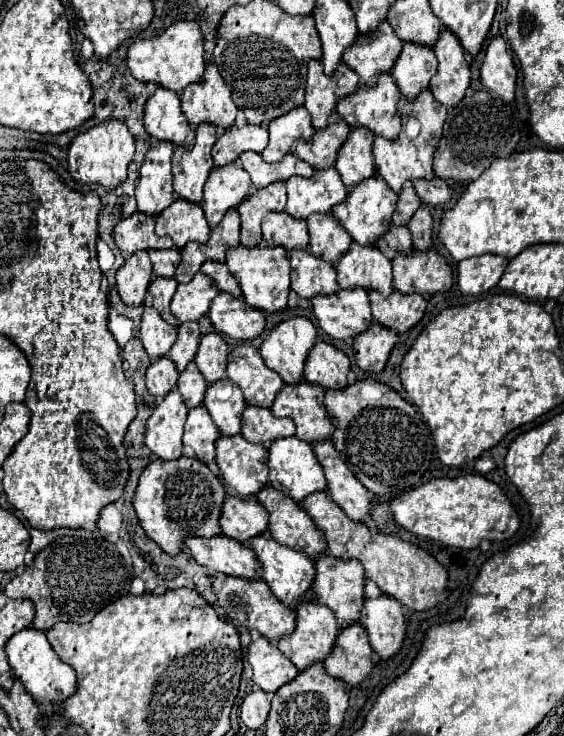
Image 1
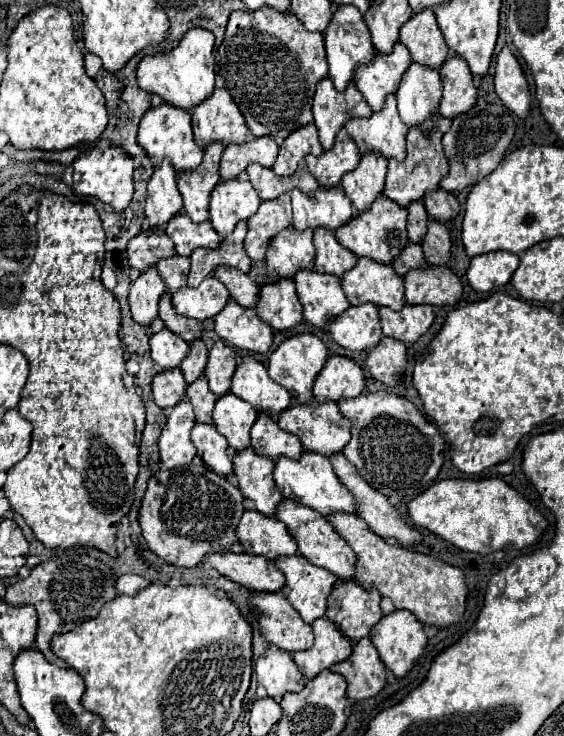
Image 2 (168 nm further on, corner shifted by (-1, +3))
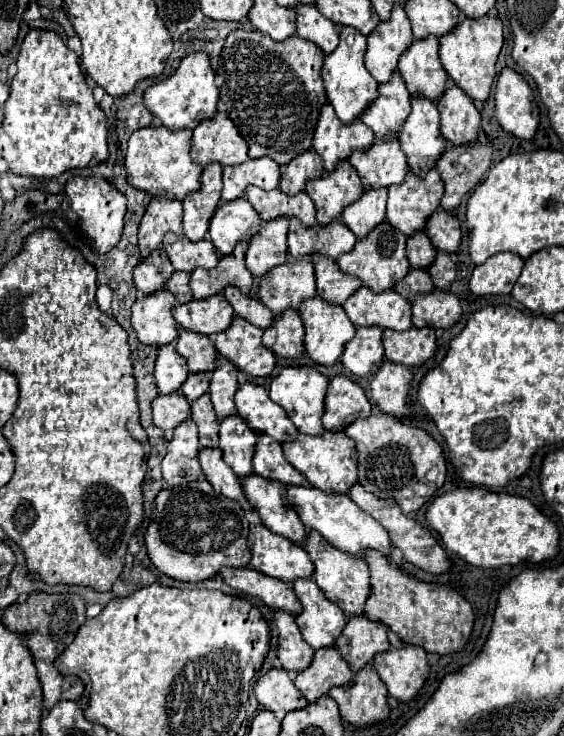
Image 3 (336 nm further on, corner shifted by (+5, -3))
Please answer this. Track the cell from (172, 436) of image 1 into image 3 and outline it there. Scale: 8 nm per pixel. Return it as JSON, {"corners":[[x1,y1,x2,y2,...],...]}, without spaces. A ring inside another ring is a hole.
{"corners":[[188,418,174,430,174,438,168,442,168,454,162,460,162,476,168,486,182,486,204,476,198,462,200,450,198,428,194,420]]}

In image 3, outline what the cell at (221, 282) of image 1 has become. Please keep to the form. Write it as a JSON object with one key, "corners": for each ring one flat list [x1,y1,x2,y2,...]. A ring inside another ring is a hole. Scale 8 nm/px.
{"corners":[[228,286,228,288,224,290,224,296,226,296,226,300,232,304,236,316,244,318,246,322,252,322,254,326,258,326,258,328,262,328,262,330,266,330,266,328,272,326,274,314,272,314,262,302,258,302,258,300,254,300,254,298,250,298,250,296,244,296,244,294,242,294,238,288,234,288,234,286]]}

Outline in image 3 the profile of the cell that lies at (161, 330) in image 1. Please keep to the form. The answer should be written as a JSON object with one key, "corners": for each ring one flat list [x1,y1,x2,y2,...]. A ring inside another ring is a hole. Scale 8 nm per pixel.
{"corners":[[162,346,158,348,158,360,154,368,156,386,160,394,172,394,178,392,180,386,186,382,190,370,186,366,186,360,174,350,174,346]]}

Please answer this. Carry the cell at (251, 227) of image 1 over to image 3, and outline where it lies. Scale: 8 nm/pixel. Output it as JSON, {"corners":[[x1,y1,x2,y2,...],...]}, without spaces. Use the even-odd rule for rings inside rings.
{"corners":[[276,218,270,222,262,222,260,234,250,240,246,252,246,268,252,276,262,278,274,266,286,262,286,234,288,234,288,220]]}

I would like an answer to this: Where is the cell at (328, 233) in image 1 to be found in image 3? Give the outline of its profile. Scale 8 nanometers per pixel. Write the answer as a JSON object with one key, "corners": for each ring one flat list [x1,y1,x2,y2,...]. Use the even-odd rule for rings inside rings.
{"corners":[[314,254,312,262,316,268,318,296,324,298,328,304,342,306,356,290,360,290,360,282,354,276,342,274,334,260]]}

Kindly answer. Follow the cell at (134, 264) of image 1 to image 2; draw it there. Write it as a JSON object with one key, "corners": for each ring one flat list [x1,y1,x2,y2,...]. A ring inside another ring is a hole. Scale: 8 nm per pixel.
{"corners":[[148,268,148,272,142,272,138,278,134,278,128,292,132,318,140,324,150,324,158,316,158,300,164,290,166,284,158,276,156,268]]}

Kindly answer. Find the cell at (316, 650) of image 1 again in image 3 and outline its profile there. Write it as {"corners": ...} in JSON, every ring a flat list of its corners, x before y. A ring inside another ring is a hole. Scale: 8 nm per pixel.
{"corners":[[322,648,314,654,314,660,308,670,298,672,296,688,304,694,306,700,314,702,328,694,334,686,346,686,352,680,352,670,346,660,338,654,336,648]]}

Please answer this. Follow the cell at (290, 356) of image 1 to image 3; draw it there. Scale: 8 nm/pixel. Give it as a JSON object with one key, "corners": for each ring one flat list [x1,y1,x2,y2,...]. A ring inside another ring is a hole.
{"corners":[[288,366,282,368,282,372,272,380,270,384,270,398,284,408,292,424,298,428,302,434,318,436,324,432,322,426,322,414,324,414,324,396,328,388,328,378,322,376,316,368,312,366]]}

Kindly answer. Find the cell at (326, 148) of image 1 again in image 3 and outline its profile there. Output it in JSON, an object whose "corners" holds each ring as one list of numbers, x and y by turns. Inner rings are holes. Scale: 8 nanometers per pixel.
{"corners":[[338,162,336,170,324,174,320,180,310,180,306,184,306,194,316,206,316,220,320,226,334,222,342,216,342,210,354,204,364,192,358,172,350,162]]}

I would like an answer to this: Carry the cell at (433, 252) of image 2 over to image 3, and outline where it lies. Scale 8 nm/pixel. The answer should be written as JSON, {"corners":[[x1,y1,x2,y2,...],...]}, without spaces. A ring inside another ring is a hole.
{"corners":[[438,252,434,264,428,268,428,274,438,290,448,290,456,278,456,264,452,262,452,258,448,254]]}

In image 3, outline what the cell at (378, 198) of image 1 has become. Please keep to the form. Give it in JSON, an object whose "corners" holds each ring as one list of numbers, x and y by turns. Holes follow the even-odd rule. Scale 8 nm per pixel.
{"corners":[[384,222,376,226,364,240,358,240,352,252,342,254,338,258,338,266,344,274,356,276,362,286,370,288,372,292,390,290,398,280,402,280,410,272,410,264,406,258,406,236,388,222]]}

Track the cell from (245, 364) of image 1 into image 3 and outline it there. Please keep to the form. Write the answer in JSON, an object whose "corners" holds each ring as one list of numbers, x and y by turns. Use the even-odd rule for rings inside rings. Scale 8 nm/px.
{"corners":[[250,382,242,384,236,392,236,410,256,434,268,434,278,442,296,438,294,424,286,418,286,412,270,400,262,386]]}

